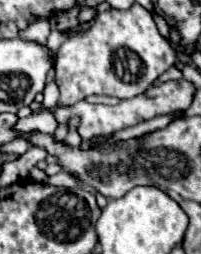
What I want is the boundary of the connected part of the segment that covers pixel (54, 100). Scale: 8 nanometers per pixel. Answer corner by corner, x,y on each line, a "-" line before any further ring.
54,81
45,86
43,96
44,98
42,103
45,108
53,109
58,105
60,92

